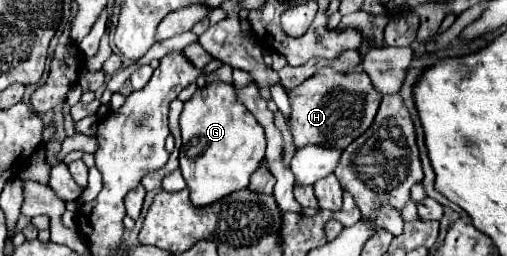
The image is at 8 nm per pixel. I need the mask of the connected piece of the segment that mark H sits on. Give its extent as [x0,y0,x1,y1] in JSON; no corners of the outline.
[287,66,381,148]

